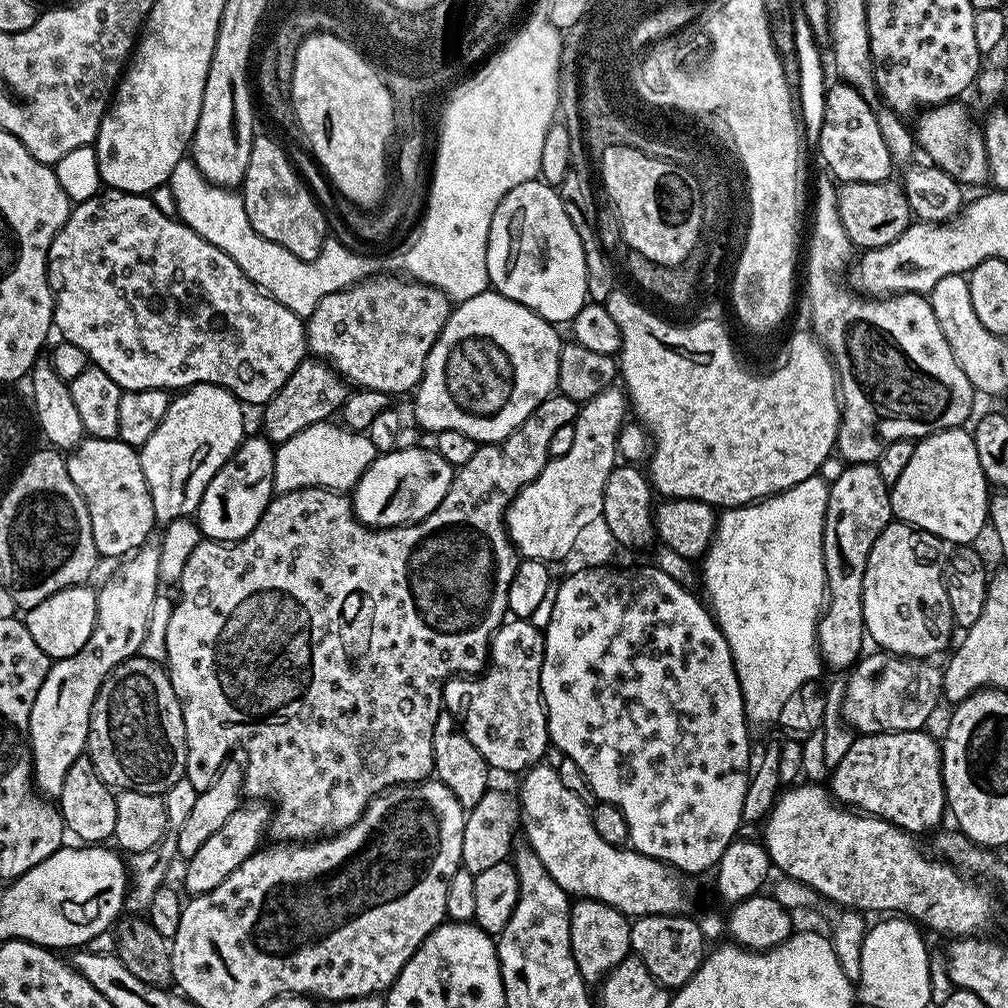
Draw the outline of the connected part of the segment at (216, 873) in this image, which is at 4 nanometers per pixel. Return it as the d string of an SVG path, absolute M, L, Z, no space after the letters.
M246 802L236 808L228 821L211 838L206 838L206 843L198 849L198 854L187 857L183 891L188 891L187 895L194 897L214 890L214 886L222 886L222 882L226 882L226 878L230 878L230 874L234 874L234 870L238 870L238 866L246 862L246 858L256 855L262 844L260 839L266 836L269 828L270 808L267 803Z

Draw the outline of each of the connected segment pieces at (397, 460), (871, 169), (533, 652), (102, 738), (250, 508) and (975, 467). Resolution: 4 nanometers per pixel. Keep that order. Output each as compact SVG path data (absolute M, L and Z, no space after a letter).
M400 446L393 451L377 455L366 474L362 474L362 478L356 483L354 495L351 497L352 506L356 509L356 517L370 528L401 528L403 524L417 524L438 507L452 485L454 469L446 462L446 458L439 456L431 447L404 447Z
M836 82L825 91L823 124L816 147L833 173L830 174L841 183L878 182L893 175L890 150L886 149L872 107L854 88L843 82Z
M509 619L500 625L492 636L488 666L483 672L471 678L453 678L444 685L443 707L460 721L460 727L478 746L482 758L486 758L489 769L500 772L523 774L535 768L545 759L544 751L550 748L548 739L548 712L540 693L540 675L544 657L544 634L532 625L531 619Z
M142 655L122 662L114 669L104 685L98 690L96 701L90 714L86 755L94 770L113 790L127 790L142 794L165 794L176 782L184 778L186 766L186 726L184 725L184 706L174 694L167 671L157 661L148 660Z
M249 435L233 452L202 495L200 508L195 513L201 533L207 539L231 542L246 538L262 518L266 506L274 495L274 466L276 448L263 435Z
M967 427L947 428L926 436L917 443L914 455L910 458L906 470L898 477L898 482L890 486L892 494L892 514L899 523L913 524L915 528L926 530L938 539L952 546L968 546L989 527L988 506L990 503L990 485L982 474L978 463L978 450L974 450L974 438Z

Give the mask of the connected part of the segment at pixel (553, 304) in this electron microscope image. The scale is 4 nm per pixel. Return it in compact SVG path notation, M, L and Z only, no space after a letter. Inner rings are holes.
M537 178L530 182L522 182L514 186L498 202L498 210L494 210L488 235L486 250L486 270L489 285L506 298L526 306L536 312L544 320L557 326L567 325L582 310L588 300L588 271L586 258L582 250L582 242L578 238L578 230L570 222L564 209L560 193L551 184L545 184Z

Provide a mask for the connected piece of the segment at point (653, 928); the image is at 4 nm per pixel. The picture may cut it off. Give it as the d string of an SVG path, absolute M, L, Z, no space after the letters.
M681 914L678 916L637 916L632 920L632 933L630 942L635 959L640 960L646 970L660 983L663 988L675 990L682 987L698 970L698 966L703 962L706 955L706 941L700 929L699 923L695 919L691 920L691 915Z

